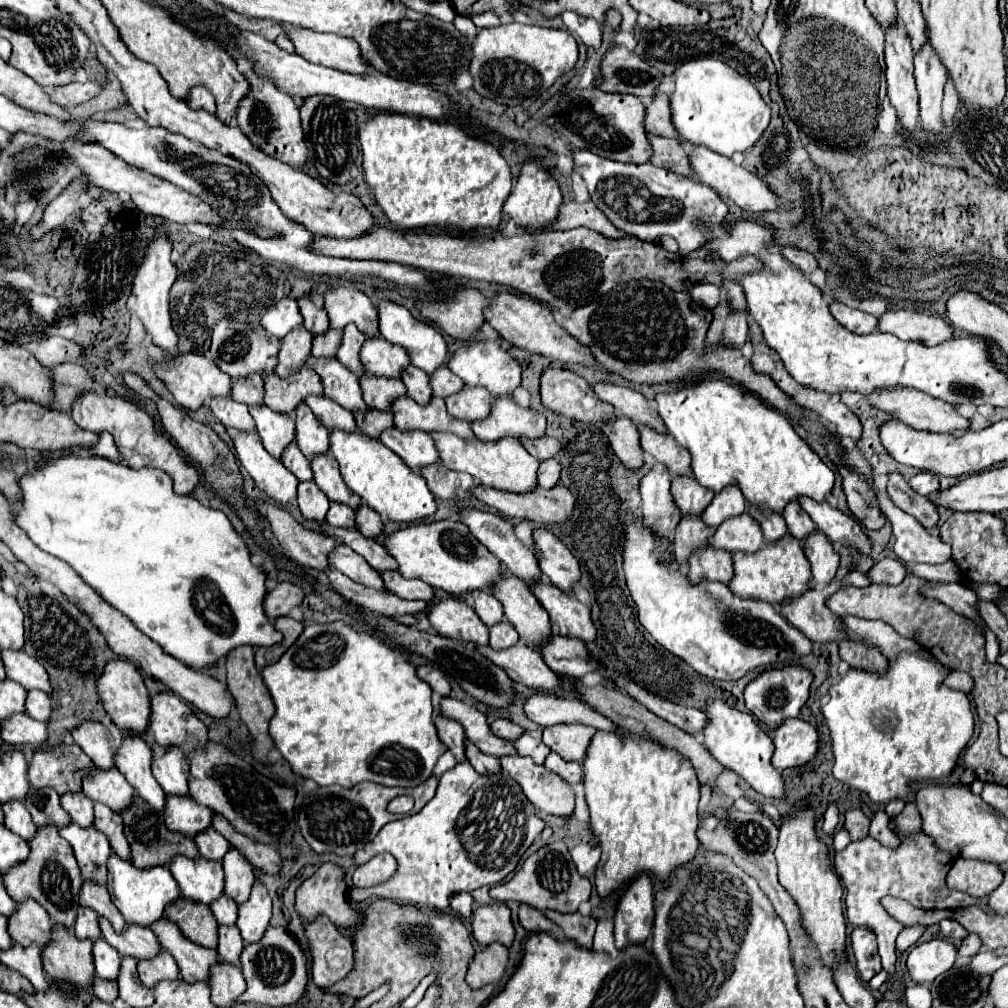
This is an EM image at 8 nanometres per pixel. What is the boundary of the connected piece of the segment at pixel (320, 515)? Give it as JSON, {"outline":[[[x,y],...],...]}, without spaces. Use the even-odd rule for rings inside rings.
{"outline":[[[308,481],[308,483],[298,485],[298,507],[300,507],[304,519],[322,523],[328,507],[330,507],[330,501],[312,481]]]}

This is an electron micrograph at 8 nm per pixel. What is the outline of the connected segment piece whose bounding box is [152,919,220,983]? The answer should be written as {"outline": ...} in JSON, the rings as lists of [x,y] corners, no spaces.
{"outline":[[[160,919],[152,931],[160,937],[166,951],[172,953],[180,967],[180,977],[186,983],[198,983],[198,981],[210,981],[212,967],[220,961],[218,953],[214,949],[204,949],[202,945],[192,945],[186,937],[182,937],[180,929],[176,929],[174,923]]]}

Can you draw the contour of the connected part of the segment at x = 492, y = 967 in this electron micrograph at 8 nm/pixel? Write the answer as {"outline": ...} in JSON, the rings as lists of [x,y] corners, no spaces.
{"outline":[[[500,943],[484,947],[480,953],[474,955],[468,967],[466,983],[472,989],[482,989],[488,983],[500,981],[508,963],[508,949]]]}

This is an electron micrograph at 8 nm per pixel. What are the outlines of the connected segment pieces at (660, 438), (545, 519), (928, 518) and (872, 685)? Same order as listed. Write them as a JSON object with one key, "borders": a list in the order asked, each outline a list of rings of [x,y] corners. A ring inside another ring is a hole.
{"borders":[[[[642,427],[640,429],[640,445],[658,463],[666,465],[666,469],[672,477],[686,477],[692,473],[688,451],[680,449],[680,445],[676,445],[676,439],[672,435],[660,435],[652,429]]],[[[480,485],[480,489],[476,489],[476,499],[498,509],[510,519],[524,519],[544,527],[564,525],[572,517],[576,503],[576,497],[564,485],[556,485],[556,489],[536,489],[536,493],[524,497]]],[[[898,473],[888,475],[888,497],[904,513],[920,521],[922,527],[932,529],[938,523],[938,507],[928,497],[920,497],[918,493],[914,493],[912,487]]],[[[900,653],[886,675],[850,669],[844,679],[832,685],[830,701],[822,707],[822,713],[830,727],[830,737],[834,739],[836,781],[866,793],[874,803],[890,803],[894,799],[904,801],[910,785],[916,781],[948,777],[974,735],[974,717],[968,695],[944,687],[944,675],[948,675],[948,669],[938,661],[922,661],[922,657],[912,653]]]]}

